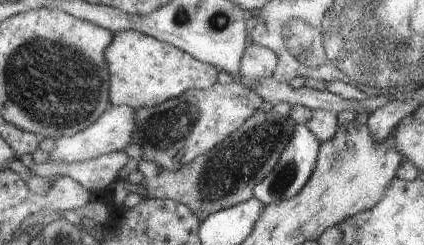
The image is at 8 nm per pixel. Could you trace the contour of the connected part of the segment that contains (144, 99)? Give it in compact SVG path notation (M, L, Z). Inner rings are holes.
M137 29L116 31L112 42L105 47L104 57L108 63L108 71L113 73L110 96L112 103L116 107L129 105L135 110L154 107L189 89L212 87L217 82L217 74L220 72L220 69L197 60L184 49Z

